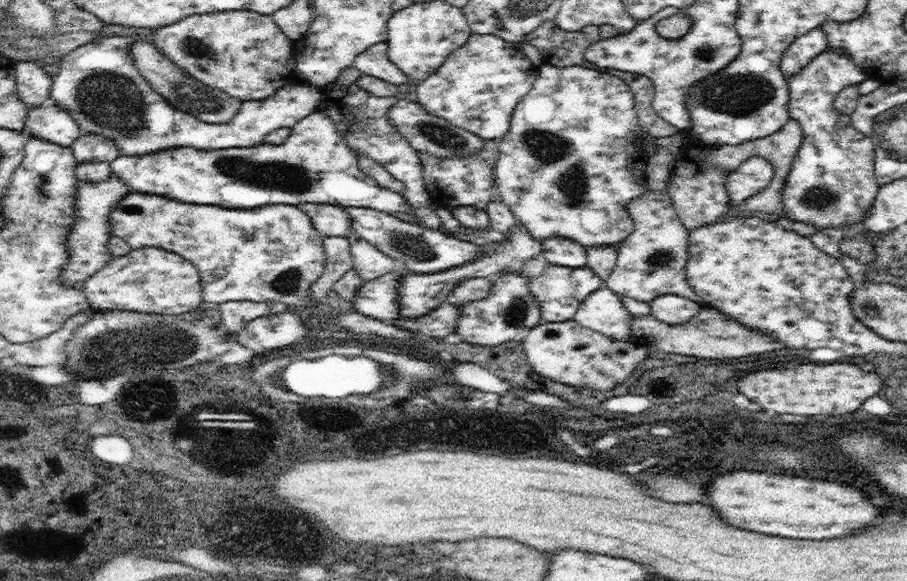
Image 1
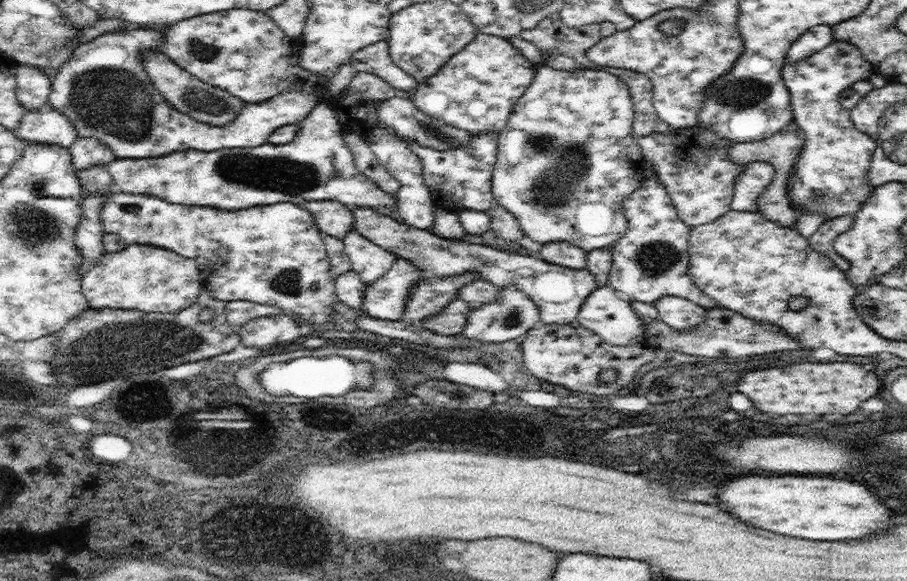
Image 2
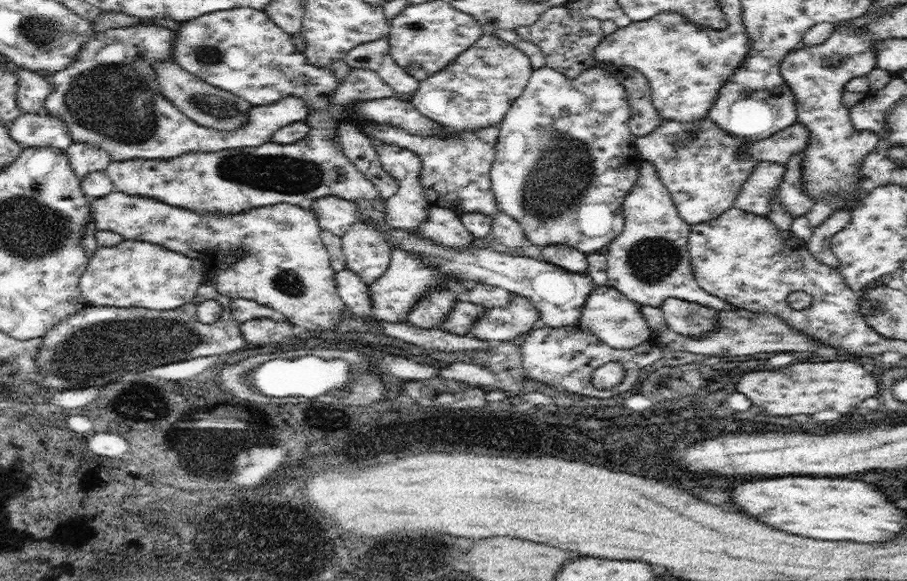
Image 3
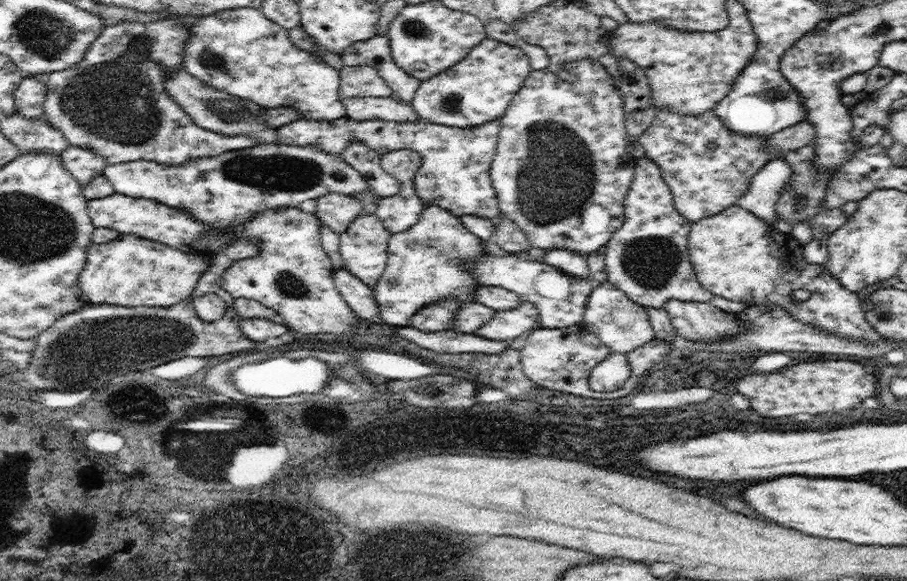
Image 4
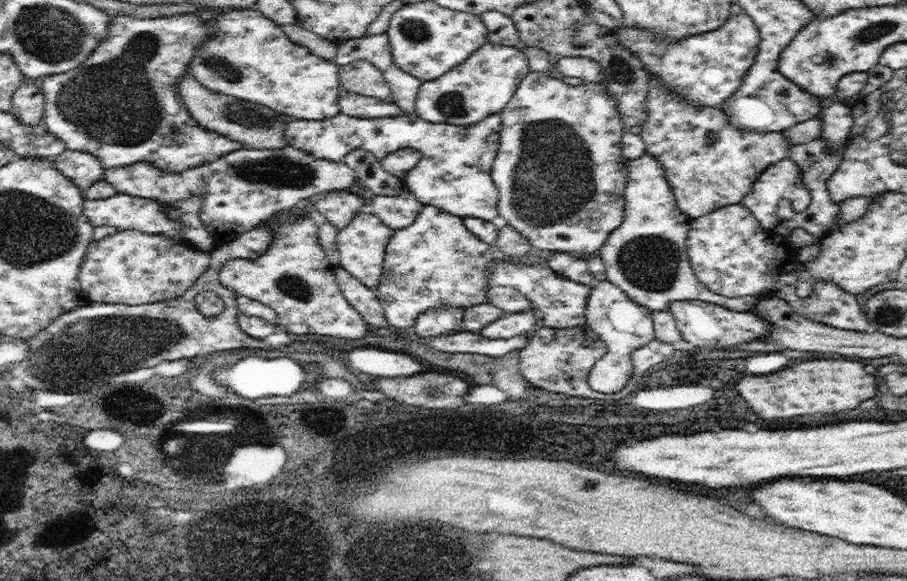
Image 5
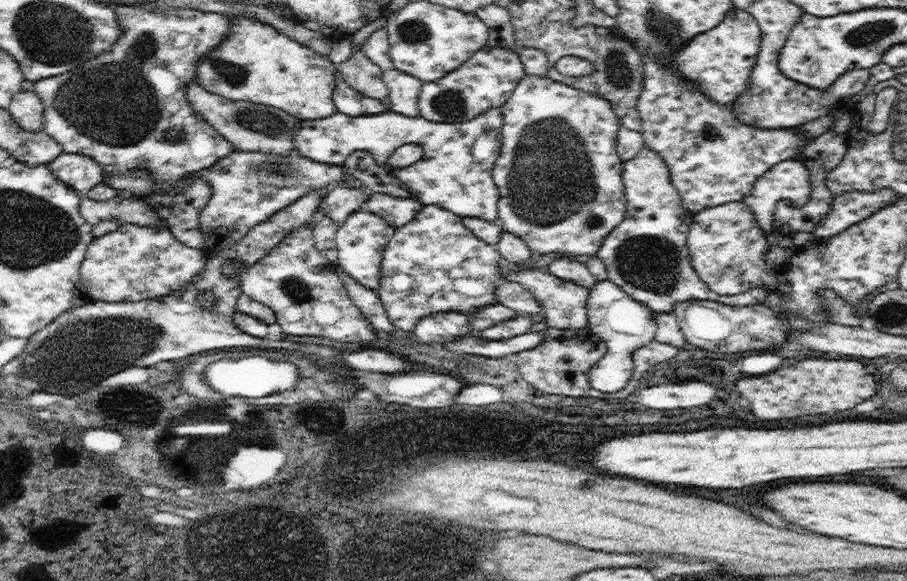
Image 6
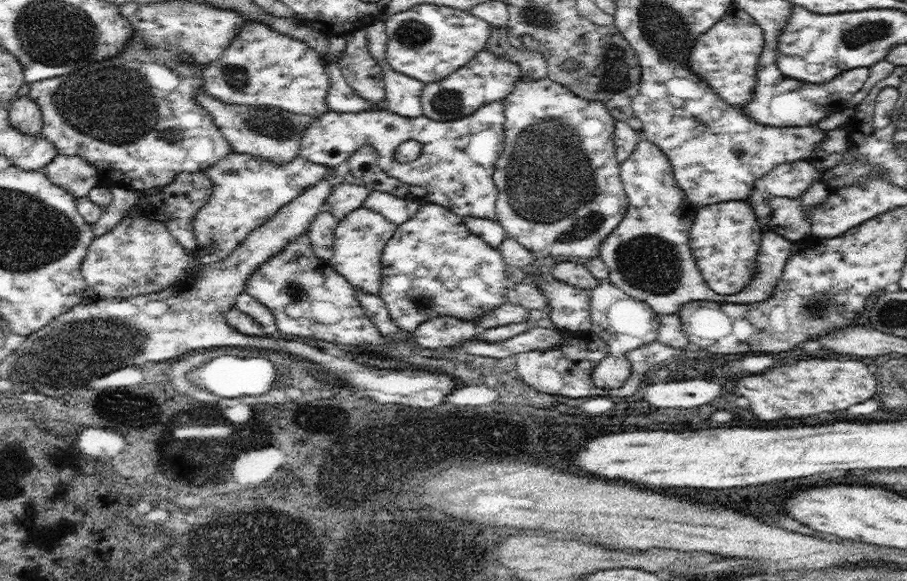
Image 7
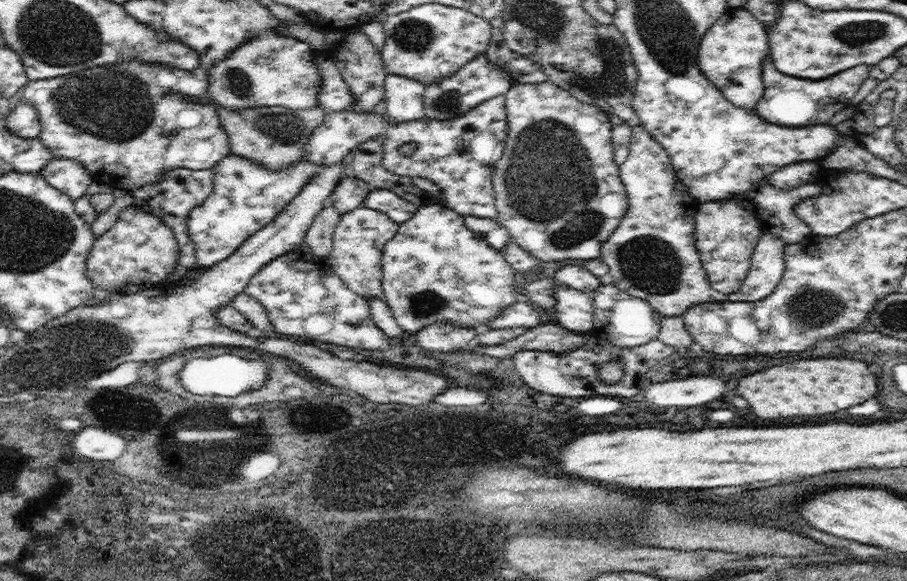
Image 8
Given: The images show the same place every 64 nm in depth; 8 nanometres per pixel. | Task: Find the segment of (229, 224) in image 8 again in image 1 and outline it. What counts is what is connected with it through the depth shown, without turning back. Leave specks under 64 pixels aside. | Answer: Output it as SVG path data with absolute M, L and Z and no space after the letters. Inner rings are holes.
M317 109L312 115L299 120L288 138L280 145L262 143L255 147L200 150L194 147L180 147L158 151L149 155L122 156L111 160L114 175L129 188L129 192L159 194L178 202L213 204L233 209L251 209L267 204L316 203L334 204L342 207L373 208L390 214L411 214L411 204L399 193L384 188L359 167L354 152L337 131L332 119Z

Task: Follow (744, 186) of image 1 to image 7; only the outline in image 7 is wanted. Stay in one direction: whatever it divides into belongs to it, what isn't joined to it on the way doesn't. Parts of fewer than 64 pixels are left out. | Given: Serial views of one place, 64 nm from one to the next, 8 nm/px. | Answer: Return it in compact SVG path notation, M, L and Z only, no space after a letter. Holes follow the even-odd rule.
M802 159L779 164L761 179L756 179L747 201L755 210L761 228L771 219L771 206L767 201L769 196L798 198L815 180L822 179L822 174L810 159Z

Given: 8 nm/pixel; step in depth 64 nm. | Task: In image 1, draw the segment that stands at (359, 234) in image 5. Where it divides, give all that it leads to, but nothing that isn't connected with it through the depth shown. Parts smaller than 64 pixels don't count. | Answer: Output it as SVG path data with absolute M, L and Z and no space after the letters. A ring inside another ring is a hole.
M352 230L348 235L353 269L360 275L363 282L377 279L379 276L392 271L393 258L357 236Z

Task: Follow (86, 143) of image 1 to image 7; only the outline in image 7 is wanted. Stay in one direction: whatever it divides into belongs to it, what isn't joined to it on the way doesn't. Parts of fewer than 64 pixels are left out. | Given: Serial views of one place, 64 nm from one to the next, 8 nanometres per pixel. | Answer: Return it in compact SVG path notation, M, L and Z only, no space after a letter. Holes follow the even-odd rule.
M56 155L44 168L48 178L76 198L103 183L99 170L80 155Z

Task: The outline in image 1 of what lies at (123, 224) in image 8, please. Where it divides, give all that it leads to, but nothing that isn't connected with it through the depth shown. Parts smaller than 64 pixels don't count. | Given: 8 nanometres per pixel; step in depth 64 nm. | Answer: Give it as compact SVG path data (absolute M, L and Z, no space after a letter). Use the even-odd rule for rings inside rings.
M157 247L131 249L126 256L113 256L104 268L86 280L82 291L93 310L127 310L155 315L180 315L192 312L203 301L198 269L179 254Z

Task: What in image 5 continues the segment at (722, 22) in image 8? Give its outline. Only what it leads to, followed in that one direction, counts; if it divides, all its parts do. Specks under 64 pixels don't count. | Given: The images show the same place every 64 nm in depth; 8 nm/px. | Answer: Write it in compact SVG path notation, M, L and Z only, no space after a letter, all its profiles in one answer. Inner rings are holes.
M731 4L726 24L710 33L688 36L678 42L666 42L665 38L654 38L646 29L618 26L618 39L641 64L671 90L679 92L690 105L719 107L738 90L749 66L754 64L760 45L757 24L738 6Z

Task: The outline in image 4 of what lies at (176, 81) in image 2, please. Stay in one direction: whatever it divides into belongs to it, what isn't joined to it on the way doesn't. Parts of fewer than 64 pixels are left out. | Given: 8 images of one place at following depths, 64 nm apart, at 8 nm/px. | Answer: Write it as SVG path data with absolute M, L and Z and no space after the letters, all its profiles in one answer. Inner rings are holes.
M183 67L170 73L165 80L166 92L176 101L188 116L202 128L218 132L218 134L236 136L244 135L257 140L257 144L272 144L277 142L277 130L263 121L264 108L254 101L242 99L239 96L216 90L204 84L200 79L191 75Z

